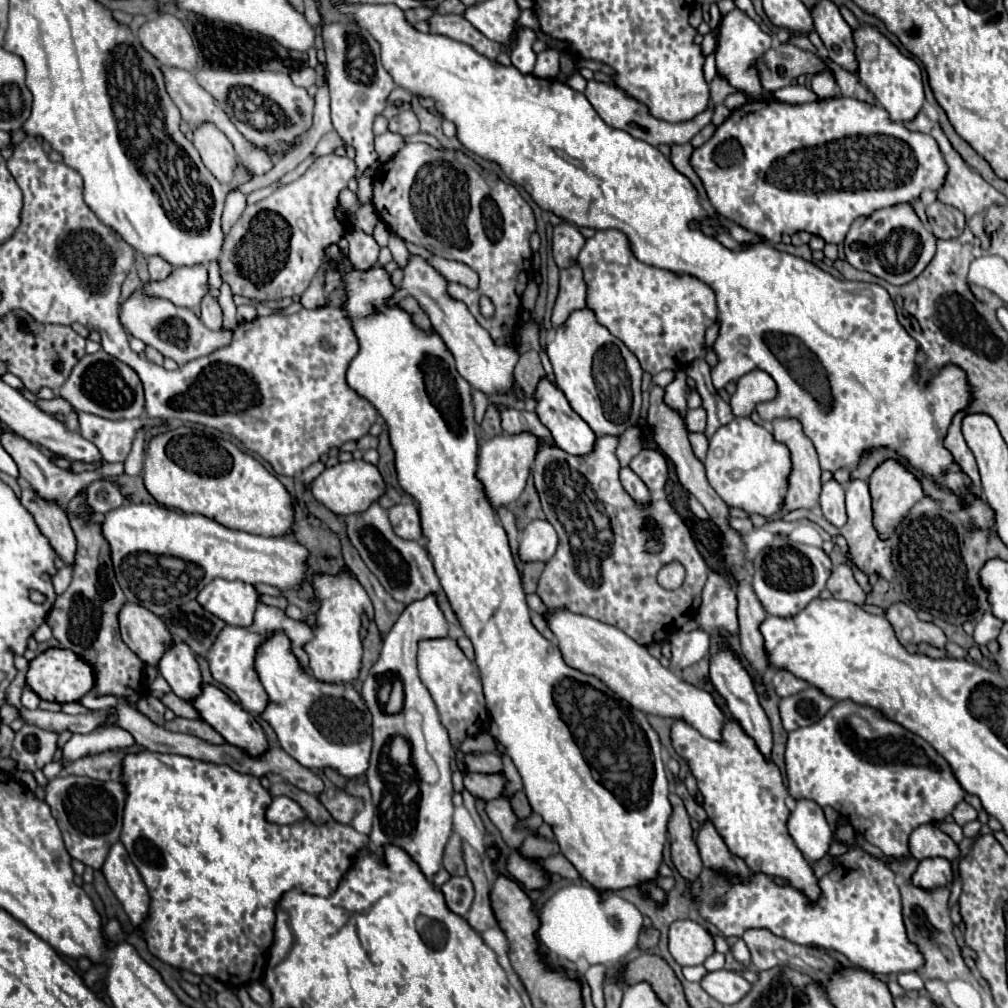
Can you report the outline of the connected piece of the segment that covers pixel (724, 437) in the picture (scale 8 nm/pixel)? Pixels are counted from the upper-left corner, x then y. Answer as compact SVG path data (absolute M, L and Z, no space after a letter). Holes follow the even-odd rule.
M733 418L725 428L719 428L715 436L709 440L709 452L705 458L707 478L721 500L733 508L741 508L747 514L761 514L773 516L781 510L785 488L787 488L787 474L791 468L789 450L773 440L773 434L767 432L763 426L757 426L751 418ZM739 468L743 476L733 480L729 472Z

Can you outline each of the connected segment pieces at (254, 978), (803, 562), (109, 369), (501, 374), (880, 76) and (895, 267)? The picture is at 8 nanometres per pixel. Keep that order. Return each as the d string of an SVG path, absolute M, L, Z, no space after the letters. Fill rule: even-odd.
M141 750L141 752L129 752L125 754L123 762L121 762L121 782L125 786L127 792L127 800L125 800L125 810L123 810L123 830L121 830L121 842L125 844L131 862L137 866L151 904L149 904L149 912L145 916L145 920L139 924L139 932L143 936L143 940L147 942L147 948L153 956L157 956L159 960L163 960L169 966L175 966L179 970L189 970L193 974L199 976L215 976L219 982L223 982L229 988L237 988L237 986L245 986L251 982L259 982L263 978L263 968L265 968L265 956L267 950L273 942L273 920L275 920L275 904L279 902L281 894L295 888L307 894L315 894L315 896L333 896L339 880L343 878L343 874L347 872L347 868L353 862L353 854L361 848L369 846L369 838L355 832L349 824L339 824L335 820L329 820L321 826L313 824L309 818L289 824L289 826L277 826L277 824L269 824L265 820L265 808L271 804L271 794L261 788L259 778L251 776L251 774L241 774L225 764L211 764L211 762L203 762L203 760L193 760L187 756L179 756L179 754L159 754L159 752L149 752L149 750Z
M775 534L773 544L753 558L753 590L769 614L785 618L795 616L819 596L819 592L825 588L831 568L833 564L823 548L789 542L787 536Z
M99 350L95 354L87 354L75 364L71 376L61 386L59 396L67 400L75 410L95 414L107 420L125 420L125 418L139 418L145 414L145 396L143 384L133 368L113 360L107 352Z
M409 254L409 260L407 260L403 272L405 272L403 282L401 282L397 294L393 296L393 300L389 300L389 304L395 304L397 300L401 300L405 296L413 296L419 302L421 310L429 316L433 328L445 340L447 348L453 352L457 372L465 380L469 380L469 384L473 388L485 392L487 396L509 390L513 386L513 366L519 358L517 350L509 348L509 346L497 346L493 342L493 338L489 336L489 332L485 328L481 328L479 322L473 318L469 308L449 294L449 290L447 290L449 282L425 258L421 258L417 254Z
M859 24L859 28L853 30L855 40L855 60L857 60L857 76L861 84L865 84L873 96L879 100L879 104L889 112L891 120L905 122L913 120L915 114L925 104L923 94L923 80L921 70L915 60L903 56L899 48L879 32L879 28L871 24Z
M899 204L893 208L883 208L871 216L857 218L845 238L847 262L857 268L871 272L891 284L907 284L917 278L935 254L935 236L927 232L921 220L915 216L911 204ZM905 234L913 234L917 240L905 242Z

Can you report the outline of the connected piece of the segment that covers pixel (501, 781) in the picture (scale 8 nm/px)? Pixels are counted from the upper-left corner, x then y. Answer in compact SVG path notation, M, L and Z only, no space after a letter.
M467 774L463 778L465 782L465 788L479 800L495 800L495 798L501 798L503 792L505 792L505 786L507 786L507 780L505 780L505 774Z

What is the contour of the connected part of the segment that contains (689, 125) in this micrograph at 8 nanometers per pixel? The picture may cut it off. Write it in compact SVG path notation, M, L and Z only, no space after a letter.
M589 80L589 82L587 82L585 98L591 102L591 106L595 108L595 112L597 112L609 126L619 128L619 130L625 130L625 132L631 134L633 138L645 140L645 142L649 142L651 146L659 146L659 144L669 144L669 146L673 146L673 144L685 144L685 142L689 142L703 126L711 124L711 118L713 118L713 112L715 112L715 106L713 106L713 102L711 102L711 104L709 104L701 114L697 114L695 118L691 118L691 120L687 120L687 122L679 122L679 124L669 124L669 122L663 122L663 120L653 118L653 116L649 114L649 110L647 110L641 102L629 98L629 96L627 96L621 88L617 88L615 84L603 84L603 82L597 82L597 80Z

